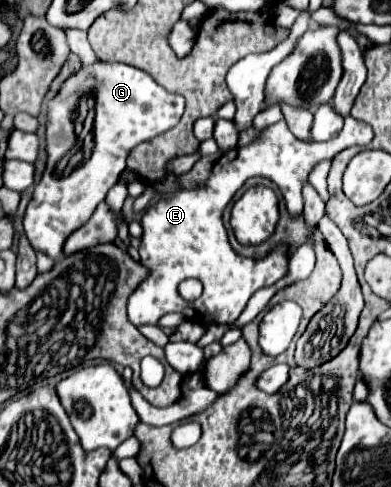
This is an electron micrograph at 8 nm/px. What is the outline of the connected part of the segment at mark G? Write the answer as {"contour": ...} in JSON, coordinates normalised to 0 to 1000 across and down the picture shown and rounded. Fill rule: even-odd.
{"contour":[[[243,127],[202,140],[187,156],[176,156],[151,181],[130,226],[120,226],[120,333],[59,444],[59,468],[79,505],[115,517],[136,534],[151,534],[161,526],[156,517],[171,485],[233,448],[248,419],[304,370],[309,353],[320,349],[330,312],[355,292],[376,292],[437,267],[458,251],[468,222],[473,205],[463,197],[417,185],[376,148],[361,148],[355,140],[335,140],[325,131]],[[223,189],[243,197],[243,251],[233,267],[238,308],[223,320],[223,333],[192,333],[192,349],[151,349],[151,341],[161,341],[151,324],[161,324],[161,316],[171,316],[171,308],[192,300],[192,259],[182,251],[182,234],[202,214],[202,201]]]}

